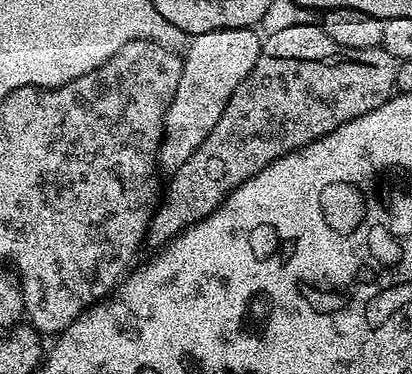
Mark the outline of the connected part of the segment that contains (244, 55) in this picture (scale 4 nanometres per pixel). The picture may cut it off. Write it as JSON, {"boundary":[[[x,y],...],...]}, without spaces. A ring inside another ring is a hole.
{"boundary":[[[252,27],[222,28],[195,34],[187,44],[181,64],[178,89],[164,116],[164,137],[160,142],[159,166],[174,171],[194,153],[222,117],[229,97],[254,69],[263,38]]]}

